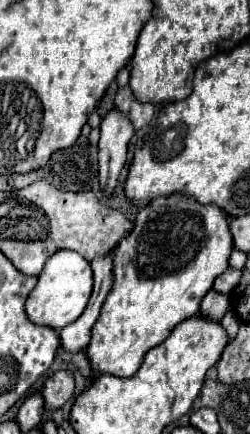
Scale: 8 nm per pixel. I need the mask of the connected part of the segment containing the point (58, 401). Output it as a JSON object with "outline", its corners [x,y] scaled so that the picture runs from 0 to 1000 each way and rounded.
{"outline":[[[224,853],[176,880],[176,926],[192,945],[256,935],[296,908],[296,862],[280,853]]]}

